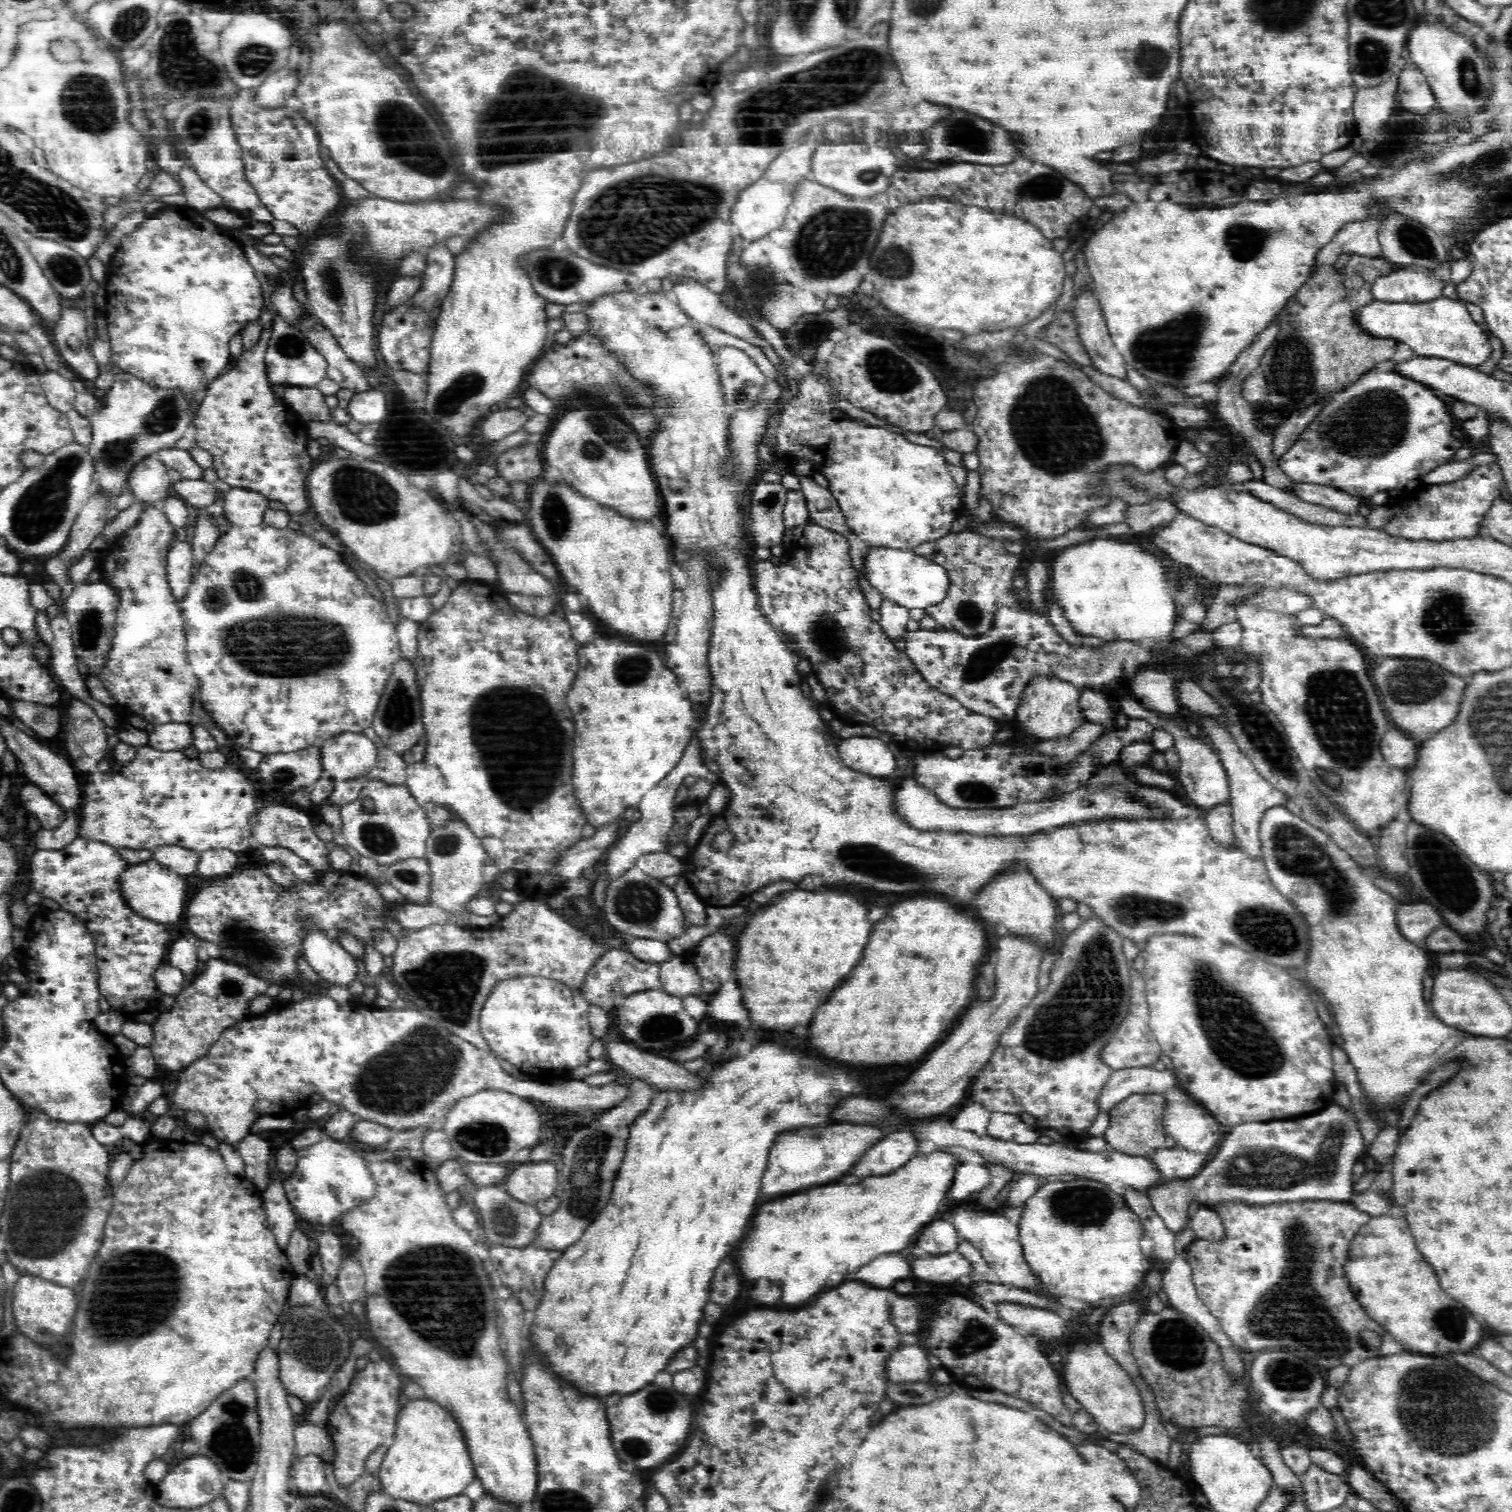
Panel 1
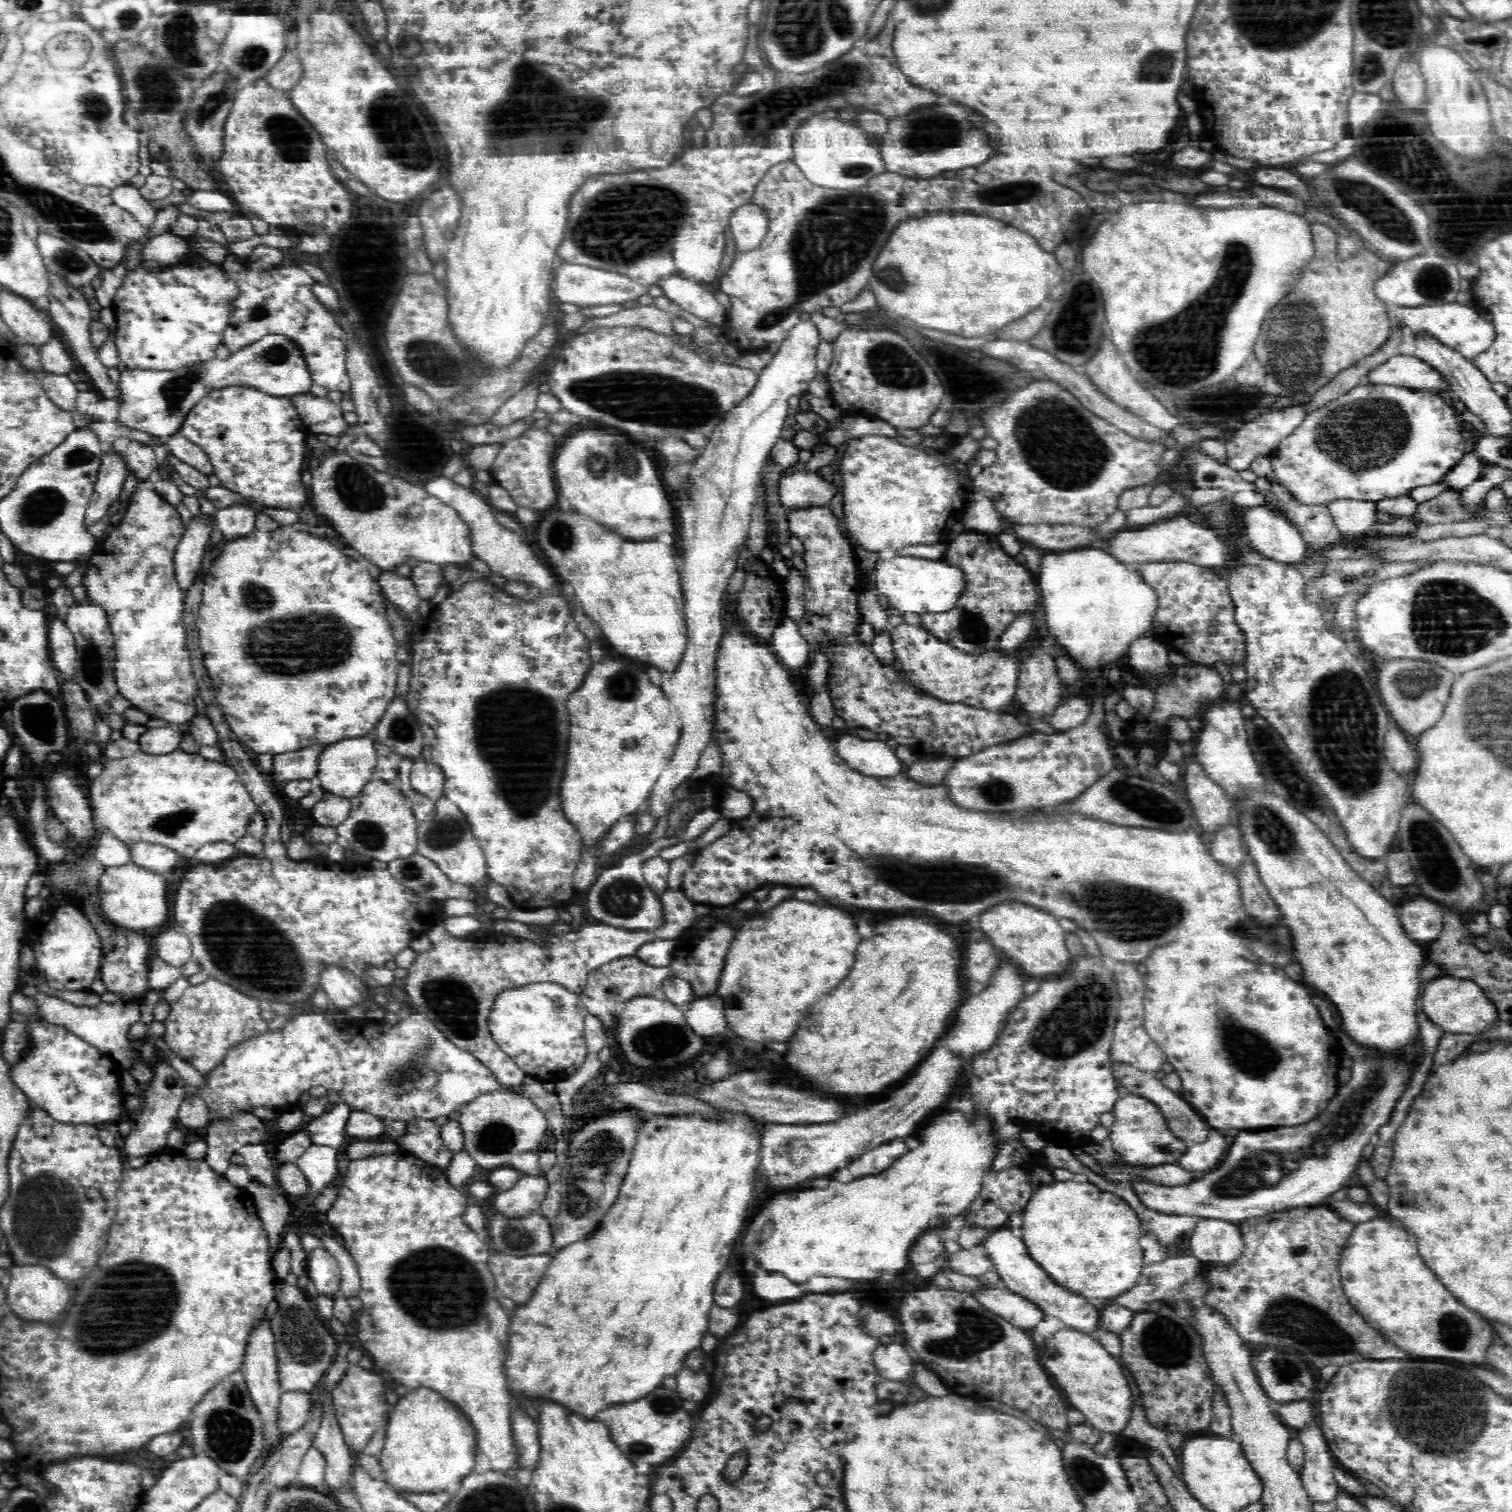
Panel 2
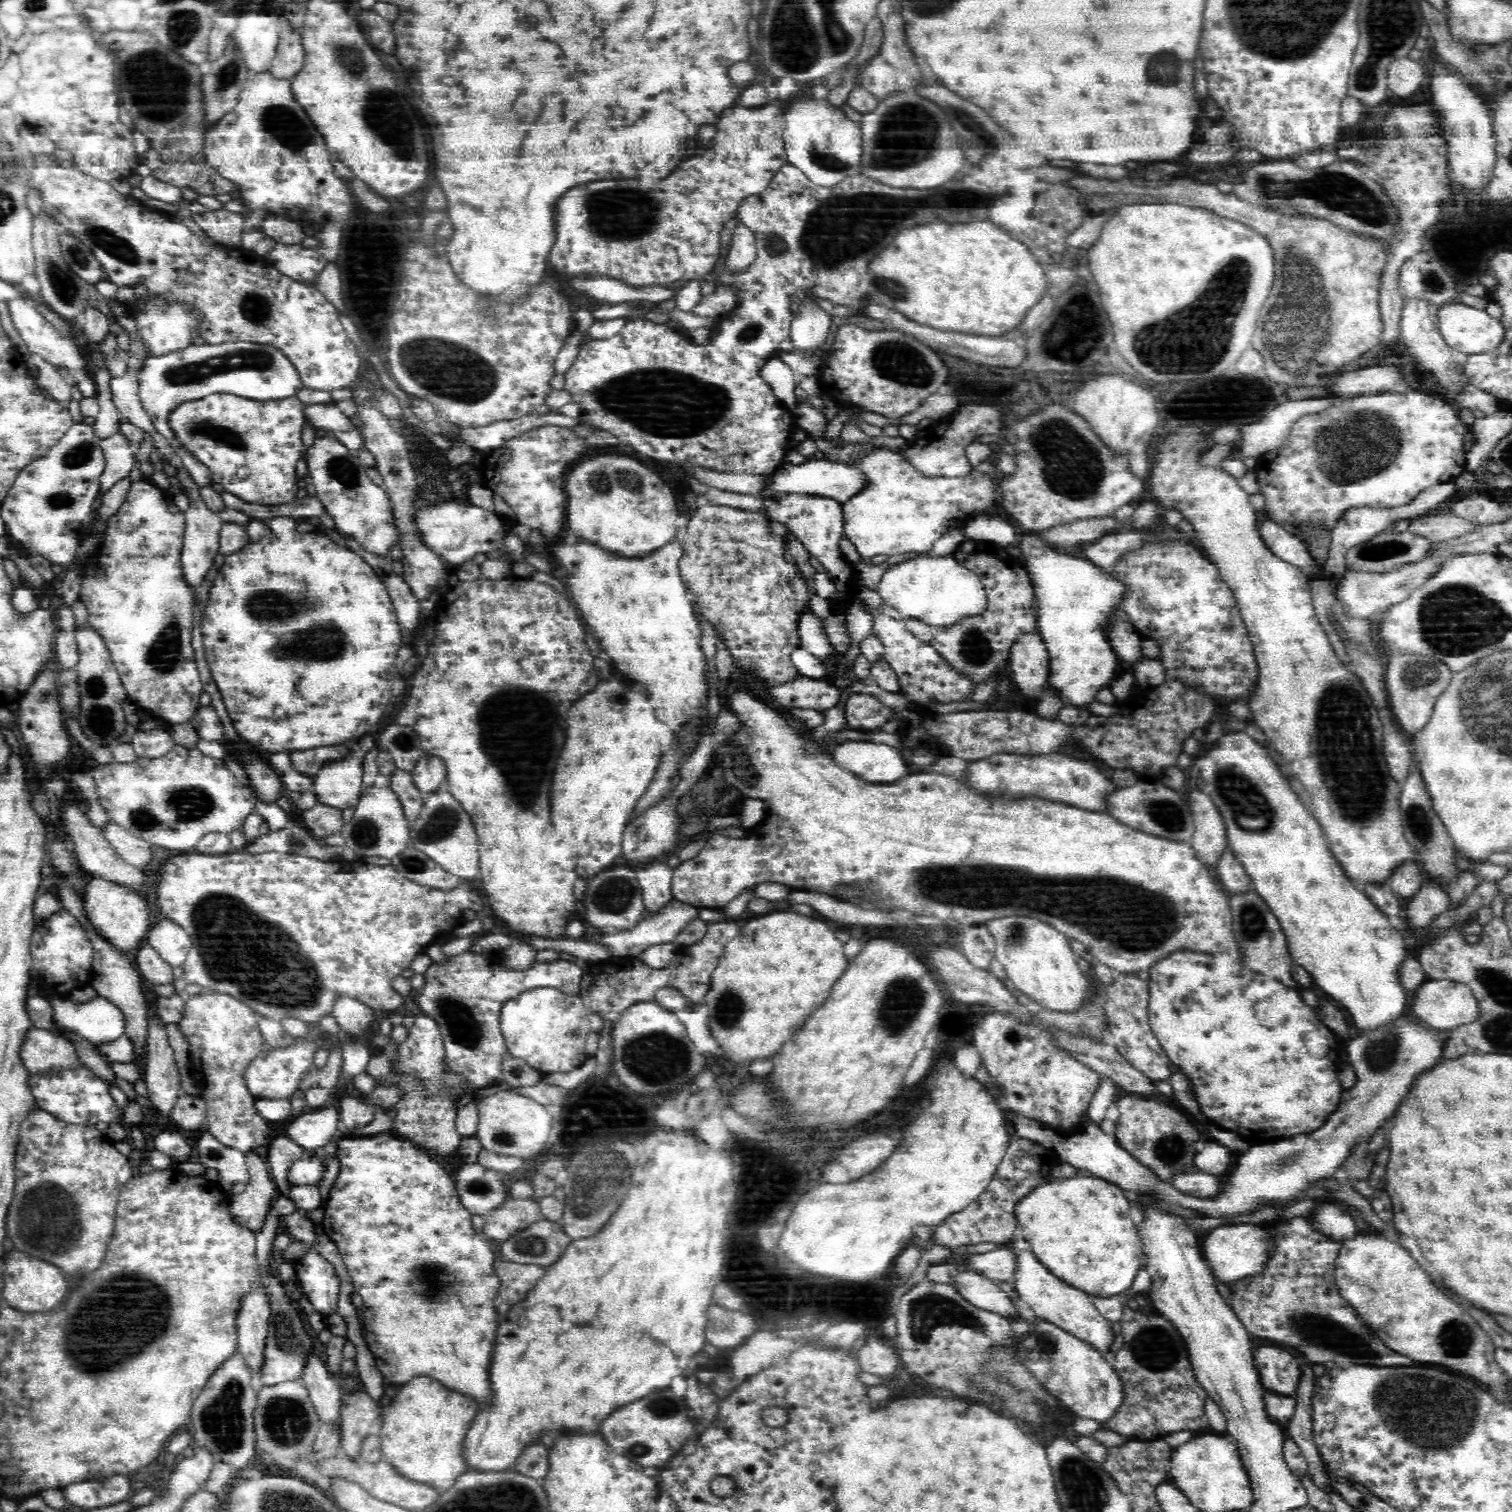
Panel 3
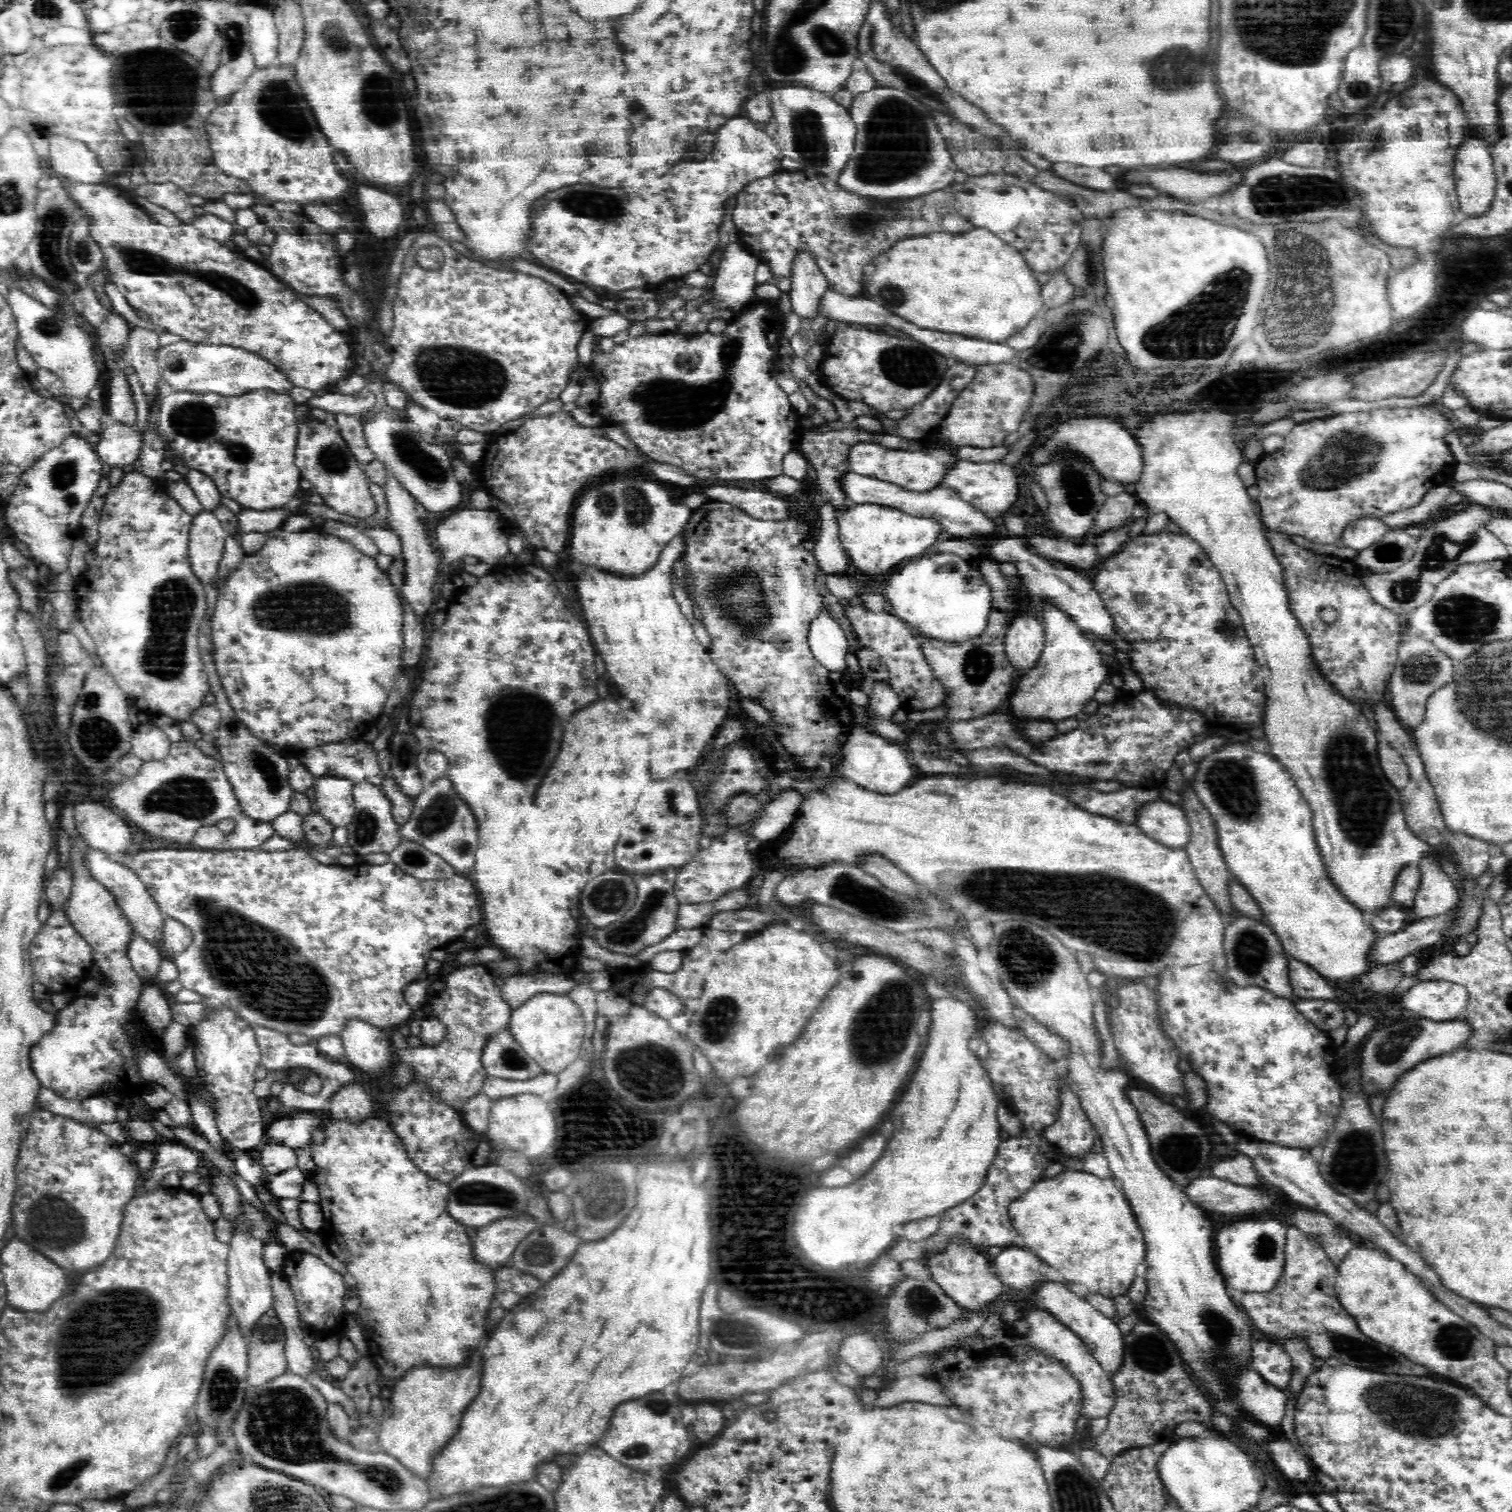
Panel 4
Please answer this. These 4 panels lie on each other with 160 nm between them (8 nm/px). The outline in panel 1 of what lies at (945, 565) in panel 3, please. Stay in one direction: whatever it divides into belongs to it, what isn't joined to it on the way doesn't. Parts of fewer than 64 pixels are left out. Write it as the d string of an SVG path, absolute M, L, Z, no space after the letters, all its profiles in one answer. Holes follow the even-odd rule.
M877 548L866 558L866 578L878 589L886 601L892 601L904 608L936 607L948 595L950 577L947 568L936 564L928 557L913 551L900 551L893 548Z

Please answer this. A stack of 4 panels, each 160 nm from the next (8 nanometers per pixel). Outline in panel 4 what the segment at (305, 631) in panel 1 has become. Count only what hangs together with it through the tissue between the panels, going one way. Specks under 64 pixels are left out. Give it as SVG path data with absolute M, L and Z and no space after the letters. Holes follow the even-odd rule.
M289 532L286 536L270 537L266 544L254 555L245 555L243 563L233 572L229 584L219 591L211 621L211 637L214 645L216 668L222 685L238 718L260 738L268 740L272 747L285 749L317 747L326 742L340 741L347 737L347 731L356 726L374 723L381 715L386 700L400 674L400 656L404 652L403 624L405 608L399 588L392 584L386 569L382 568L374 556L367 556L352 543L330 534L312 532Z

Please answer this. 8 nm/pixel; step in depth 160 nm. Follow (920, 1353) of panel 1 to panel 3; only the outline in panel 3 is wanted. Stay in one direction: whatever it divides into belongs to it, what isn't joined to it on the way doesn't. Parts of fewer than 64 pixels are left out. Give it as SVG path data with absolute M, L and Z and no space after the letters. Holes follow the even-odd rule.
M866 1339L866 1343L858 1348L854 1359L861 1372L888 1378L894 1376L897 1357L891 1342Z

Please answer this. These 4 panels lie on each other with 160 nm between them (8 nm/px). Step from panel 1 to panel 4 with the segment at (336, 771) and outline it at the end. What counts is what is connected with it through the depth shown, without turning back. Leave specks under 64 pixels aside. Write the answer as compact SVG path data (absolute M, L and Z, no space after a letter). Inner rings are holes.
M324 776L317 779L314 790L318 814L331 827L348 828L352 824L356 815L352 788L353 783L344 778Z

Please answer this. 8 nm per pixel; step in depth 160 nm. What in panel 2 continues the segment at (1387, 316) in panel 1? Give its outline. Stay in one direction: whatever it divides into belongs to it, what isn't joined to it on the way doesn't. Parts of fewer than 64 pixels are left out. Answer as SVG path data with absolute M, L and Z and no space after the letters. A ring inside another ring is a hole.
M1460 300L1450 302L1450 304L1432 304L1432 306L1420 306L1418 308L1393 308L1390 309L1390 312L1404 325L1405 329L1410 329L1412 332L1426 329L1438 340L1455 348L1470 360L1477 354L1486 352L1497 337L1494 322L1478 314L1471 307L1470 301Z

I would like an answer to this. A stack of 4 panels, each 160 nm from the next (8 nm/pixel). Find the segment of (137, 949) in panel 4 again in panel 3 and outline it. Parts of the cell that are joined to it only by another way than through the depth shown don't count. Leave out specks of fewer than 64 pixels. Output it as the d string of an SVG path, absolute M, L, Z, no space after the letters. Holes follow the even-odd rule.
M150 944L140 946L136 952L136 966L143 980L151 983L166 984L174 982L171 967Z

